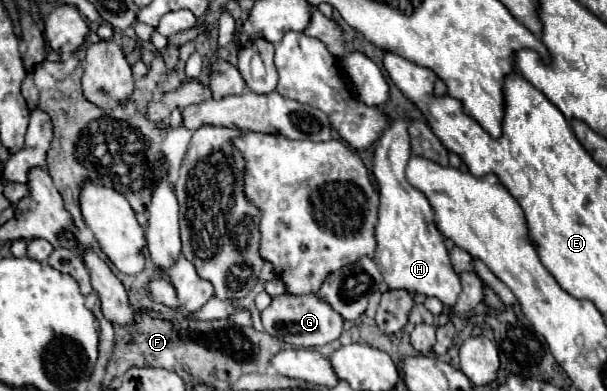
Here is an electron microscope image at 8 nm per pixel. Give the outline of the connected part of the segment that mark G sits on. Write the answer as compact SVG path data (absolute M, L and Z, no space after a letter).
M281 294L271 300L271 304L261 312L261 322L265 332L271 336L299 348L313 348L313 346L325 346L329 342L335 342L341 332L345 318L335 312L325 300L321 300L317 294L301 294L301 296L291 296L291 294Z

